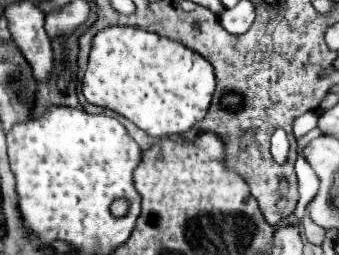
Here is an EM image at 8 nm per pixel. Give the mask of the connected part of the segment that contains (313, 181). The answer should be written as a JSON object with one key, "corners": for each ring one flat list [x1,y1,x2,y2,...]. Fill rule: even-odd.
{"corners":[[298,154,298,160,295,162,295,173,298,181,299,200,296,206,296,216,302,218,306,214,306,204,312,200,312,196,318,190,318,176,313,169,308,166,304,154]]}

